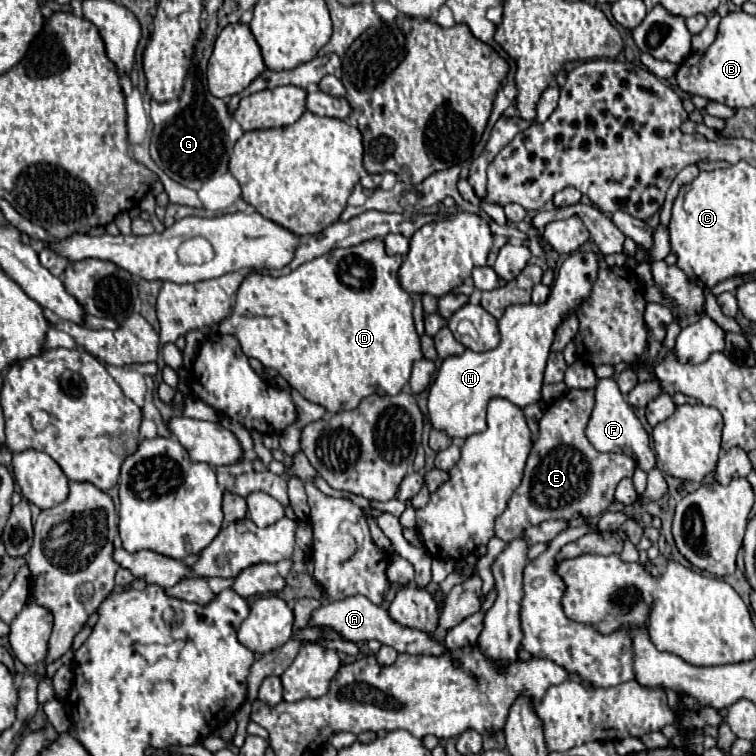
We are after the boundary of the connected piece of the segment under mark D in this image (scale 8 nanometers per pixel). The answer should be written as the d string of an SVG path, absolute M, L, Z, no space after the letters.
M374 238L374 240L366 240L358 246L350 246L350 248L336 248L320 258L314 258L302 266L298 266L296 270L292 270L286 276L280 278L272 278L272 276L262 276L256 272L250 272L244 282L240 284L240 290L236 292L236 304L232 308L230 318L220 322L220 334L234 334L240 340L240 346L244 350L244 354L248 358L256 358L260 360L266 368L276 370L294 390L298 390L308 402L320 404L324 406L328 412L336 414L342 410L350 410L356 408L360 404L362 398L370 396L370 394L378 394L378 396L394 396L398 392L404 390L404 386L410 380L410 370L414 360L422 358L422 350L420 350L420 338L416 334L414 328L414 318L412 318L412 298L410 294L398 284L398 268L402 266L402 256L388 256L384 252L384 242Z

